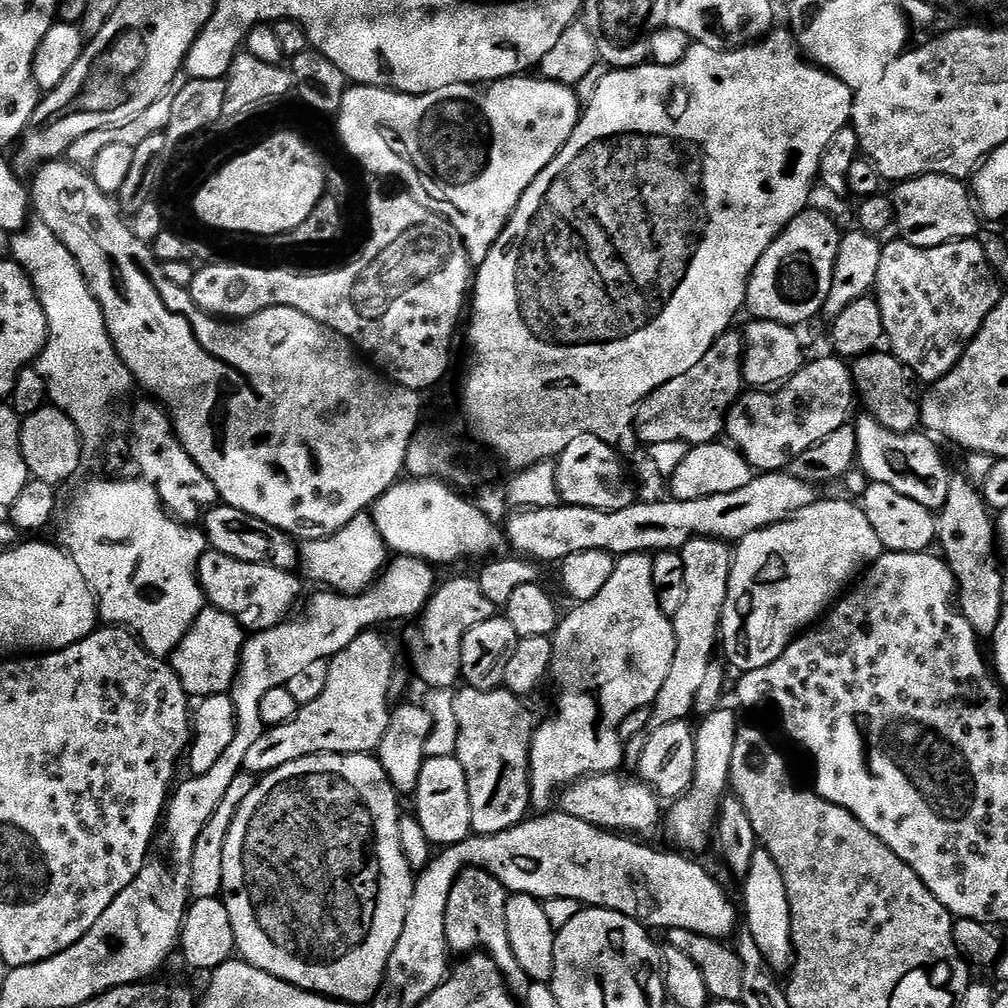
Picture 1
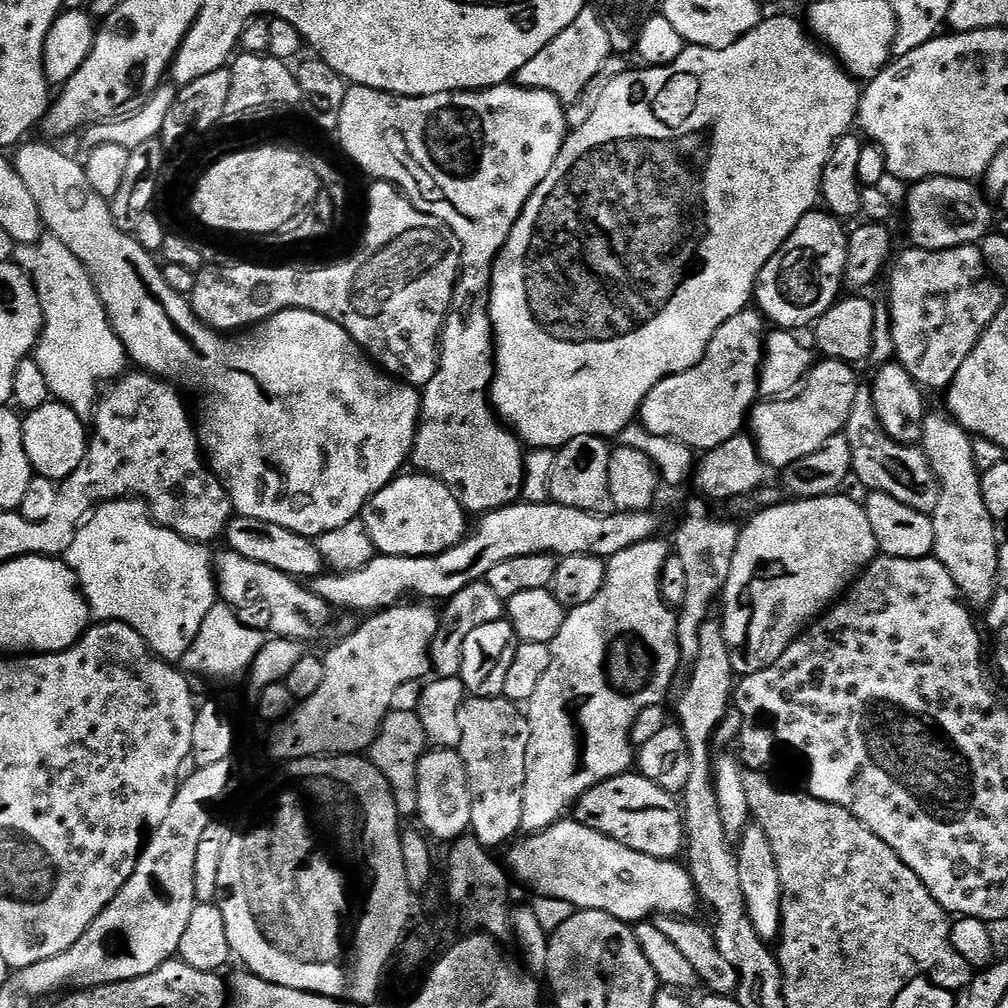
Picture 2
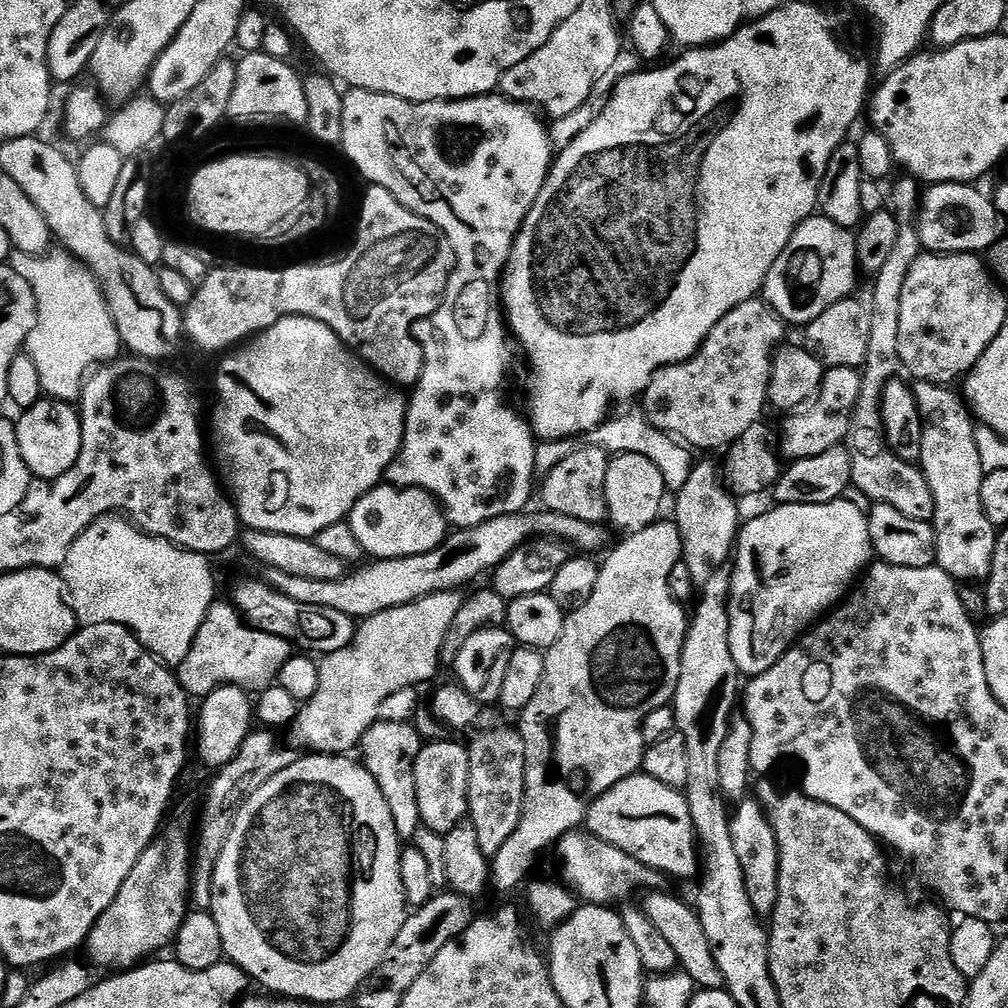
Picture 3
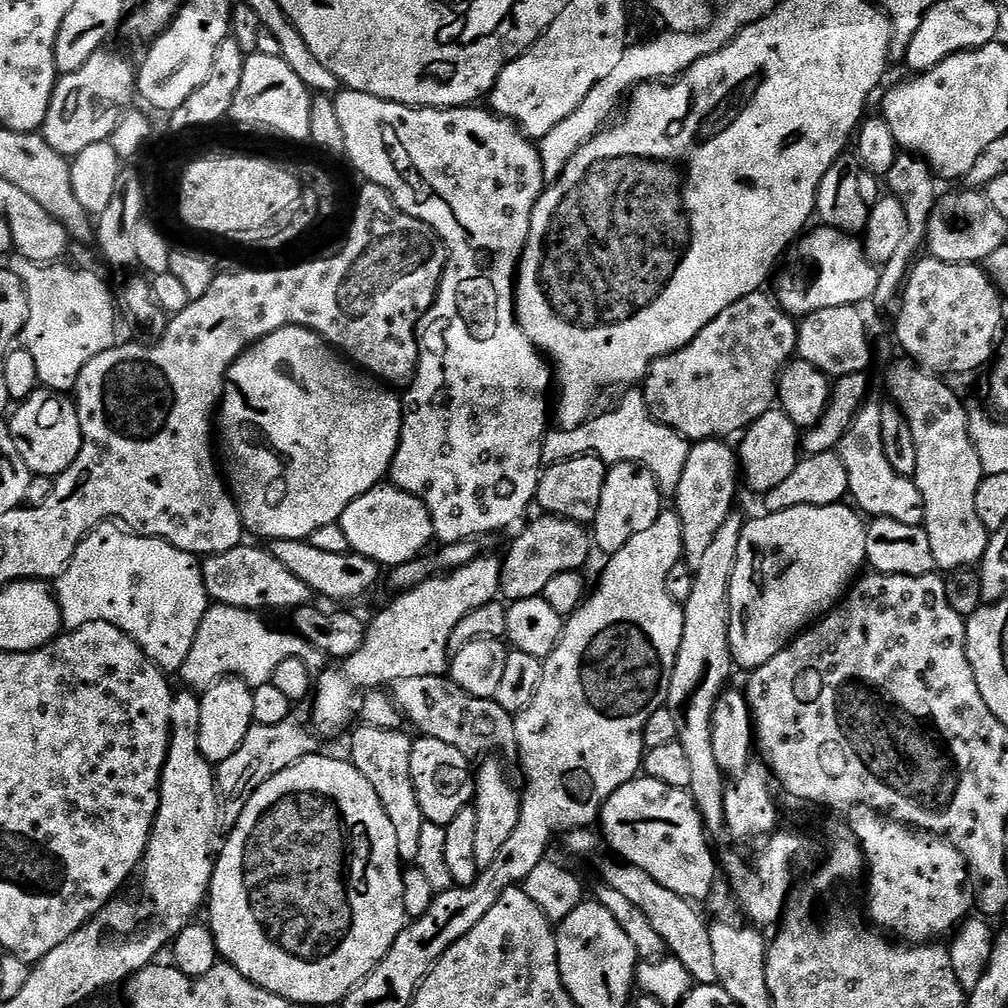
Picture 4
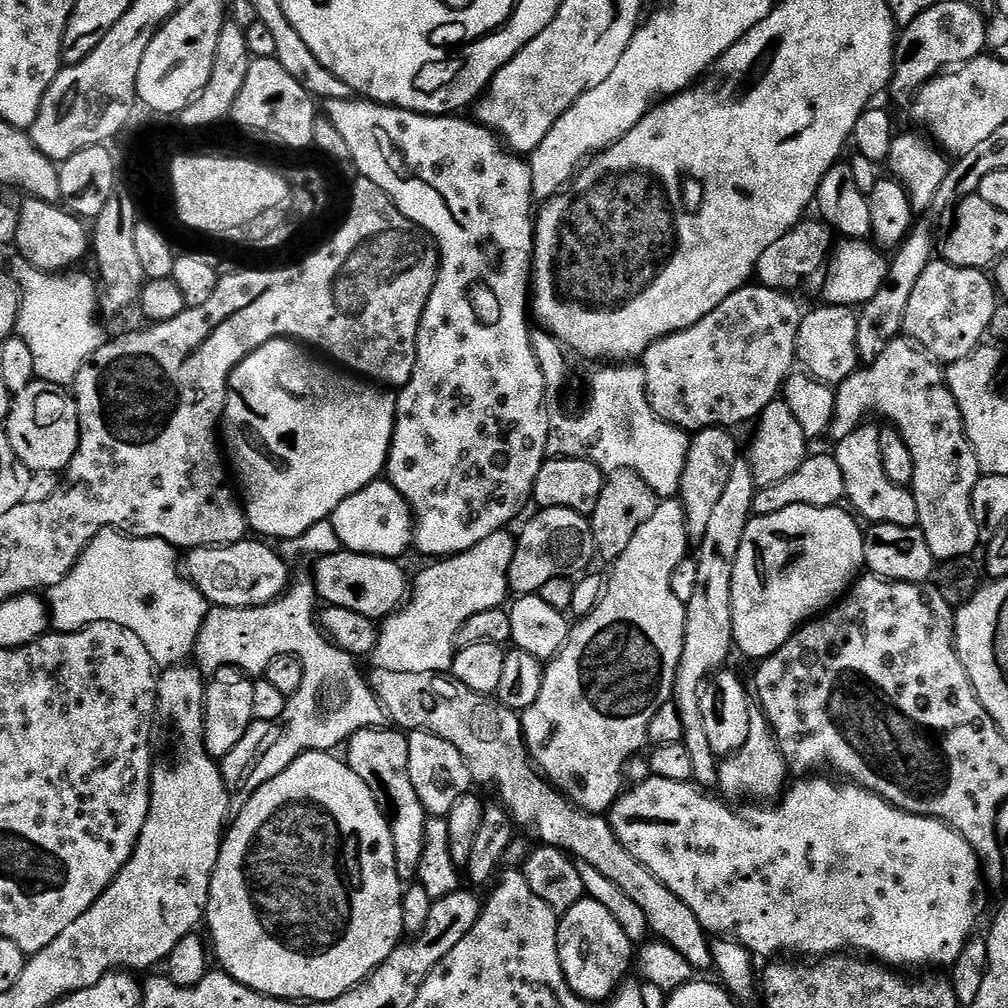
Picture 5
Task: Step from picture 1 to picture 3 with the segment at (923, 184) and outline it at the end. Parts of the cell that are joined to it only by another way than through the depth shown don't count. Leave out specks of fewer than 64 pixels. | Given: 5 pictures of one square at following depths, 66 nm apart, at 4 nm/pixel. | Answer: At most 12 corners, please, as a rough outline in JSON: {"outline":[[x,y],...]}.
{"outline":[[934,184],[920,203],[920,246],[987,253],[1001,239],[991,195]]}

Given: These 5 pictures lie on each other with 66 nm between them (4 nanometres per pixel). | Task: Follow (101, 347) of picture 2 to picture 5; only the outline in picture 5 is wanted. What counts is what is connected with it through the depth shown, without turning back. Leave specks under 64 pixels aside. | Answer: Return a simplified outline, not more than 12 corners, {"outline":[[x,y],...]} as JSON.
{"outline":[[17,255],[15,335],[36,379],[75,385],[106,342],[97,281]]}

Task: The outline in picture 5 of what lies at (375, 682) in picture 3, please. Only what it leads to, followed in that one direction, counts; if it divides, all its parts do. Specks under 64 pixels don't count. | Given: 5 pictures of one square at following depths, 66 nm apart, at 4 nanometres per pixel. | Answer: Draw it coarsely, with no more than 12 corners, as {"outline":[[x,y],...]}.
{"outline":[[501,530],[414,576],[371,667],[447,673],[462,622],[509,599]]}

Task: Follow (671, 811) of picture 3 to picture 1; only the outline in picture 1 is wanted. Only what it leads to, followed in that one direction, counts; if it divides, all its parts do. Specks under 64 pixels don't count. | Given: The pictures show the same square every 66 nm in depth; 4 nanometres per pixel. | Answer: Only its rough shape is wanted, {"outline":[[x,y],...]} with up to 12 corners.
{"outline":[[583,776],[559,793],[559,811],[620,834],[662,824],[647,784]]}

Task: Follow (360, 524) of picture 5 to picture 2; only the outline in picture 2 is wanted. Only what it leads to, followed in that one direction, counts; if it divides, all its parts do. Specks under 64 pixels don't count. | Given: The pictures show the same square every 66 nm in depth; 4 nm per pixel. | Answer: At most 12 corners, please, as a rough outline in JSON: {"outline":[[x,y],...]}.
{"outline":[[397,475],[364,505],[382,556],[433,556],[470,531],[433,476]]}

